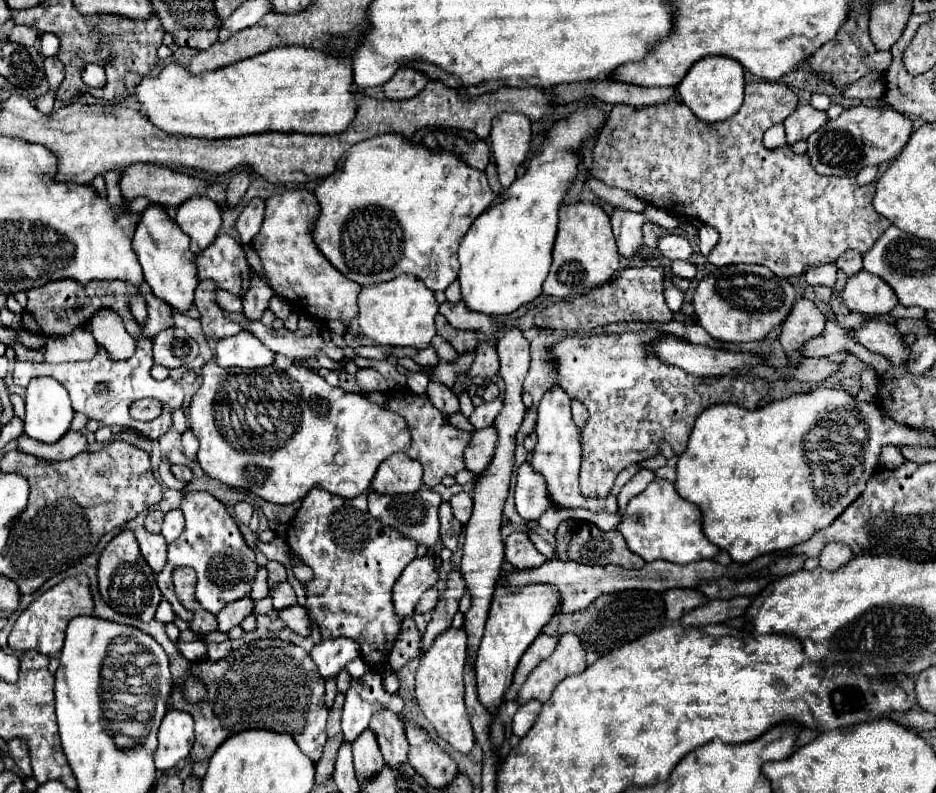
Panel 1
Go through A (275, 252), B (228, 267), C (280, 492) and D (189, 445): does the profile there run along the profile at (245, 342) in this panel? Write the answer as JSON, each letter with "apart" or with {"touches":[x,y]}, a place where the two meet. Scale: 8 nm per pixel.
{"A":"apart","B":"apart","C":{"touches":[240,367]},"D":"apart"}

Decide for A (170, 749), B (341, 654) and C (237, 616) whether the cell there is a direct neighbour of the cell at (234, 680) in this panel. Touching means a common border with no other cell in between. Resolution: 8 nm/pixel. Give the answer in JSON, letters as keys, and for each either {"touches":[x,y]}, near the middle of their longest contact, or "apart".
{"A":{"touches":[193,725]},"B":{"touches":[316,666]},"C":"apart"}

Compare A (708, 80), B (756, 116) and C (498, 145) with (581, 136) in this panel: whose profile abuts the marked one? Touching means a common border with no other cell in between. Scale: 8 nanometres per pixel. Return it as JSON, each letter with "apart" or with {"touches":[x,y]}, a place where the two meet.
{"A":"apart","B":{"touches":[601,127]},"C":{"touches":[510,185]}}

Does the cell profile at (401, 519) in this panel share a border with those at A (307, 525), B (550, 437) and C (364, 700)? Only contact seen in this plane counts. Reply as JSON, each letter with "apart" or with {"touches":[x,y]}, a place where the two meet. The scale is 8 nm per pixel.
{"A":{"touches":[388,525]},"B":"apart","C":"apart"}

